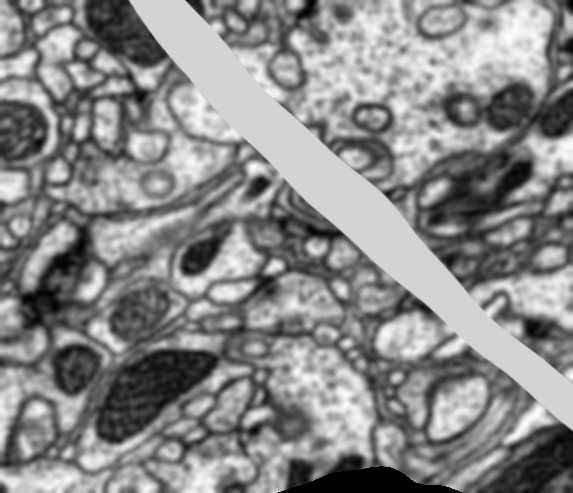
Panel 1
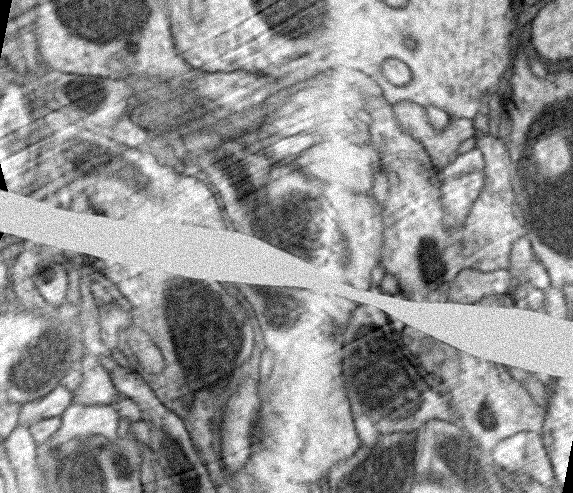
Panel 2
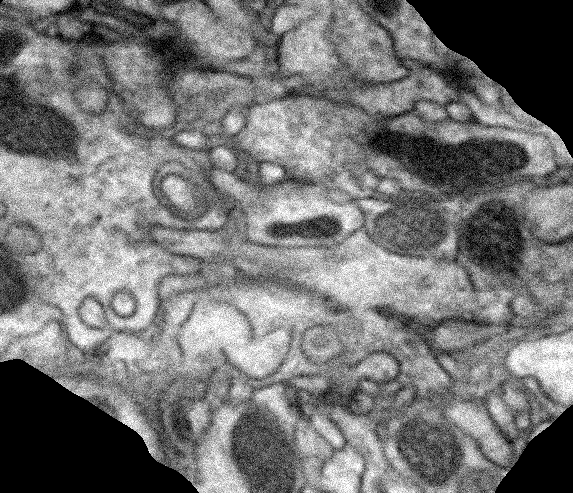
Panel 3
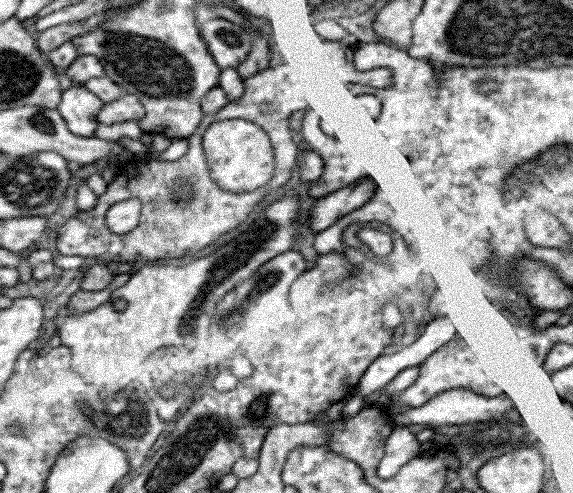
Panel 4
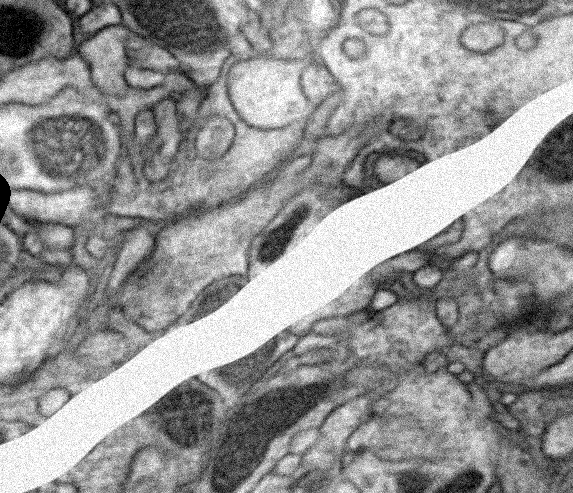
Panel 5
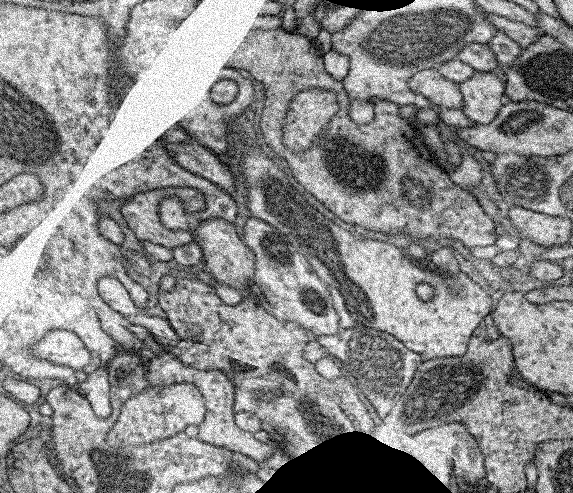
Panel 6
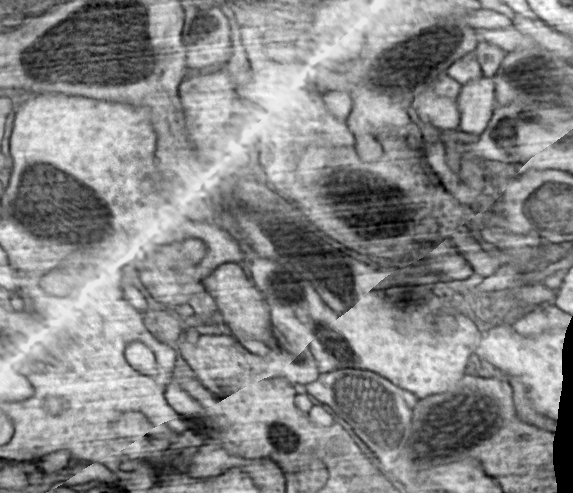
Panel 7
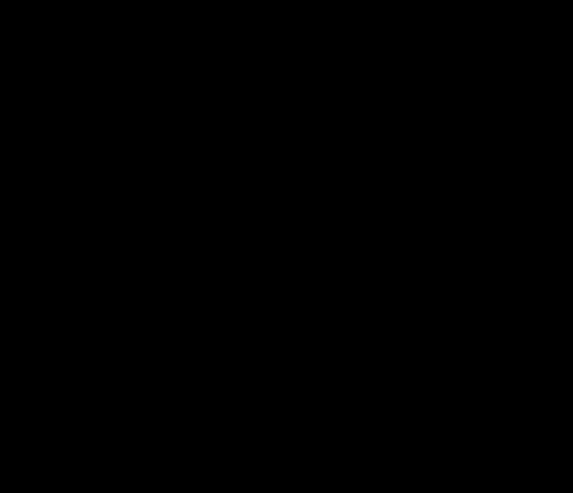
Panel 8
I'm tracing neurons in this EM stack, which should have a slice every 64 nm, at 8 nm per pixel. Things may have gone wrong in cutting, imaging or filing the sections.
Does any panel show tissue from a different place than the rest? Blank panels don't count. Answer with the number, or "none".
none

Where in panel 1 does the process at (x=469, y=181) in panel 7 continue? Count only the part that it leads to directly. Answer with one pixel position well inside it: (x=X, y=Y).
(x=59, y=173)

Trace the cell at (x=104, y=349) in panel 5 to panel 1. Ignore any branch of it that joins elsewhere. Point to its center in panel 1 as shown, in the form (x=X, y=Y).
(x=29, y=351)

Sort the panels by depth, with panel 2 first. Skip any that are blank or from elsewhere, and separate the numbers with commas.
2, 7, 6, 4, 3, 5, 1

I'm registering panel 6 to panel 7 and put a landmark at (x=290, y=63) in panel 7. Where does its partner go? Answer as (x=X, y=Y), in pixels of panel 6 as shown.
(x=277, y=30)

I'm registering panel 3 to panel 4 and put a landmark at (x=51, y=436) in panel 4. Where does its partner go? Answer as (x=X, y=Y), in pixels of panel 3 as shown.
(x=561, y=261)

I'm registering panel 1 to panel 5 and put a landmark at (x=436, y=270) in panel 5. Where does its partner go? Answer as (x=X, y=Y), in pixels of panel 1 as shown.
(x=327, y=240)

